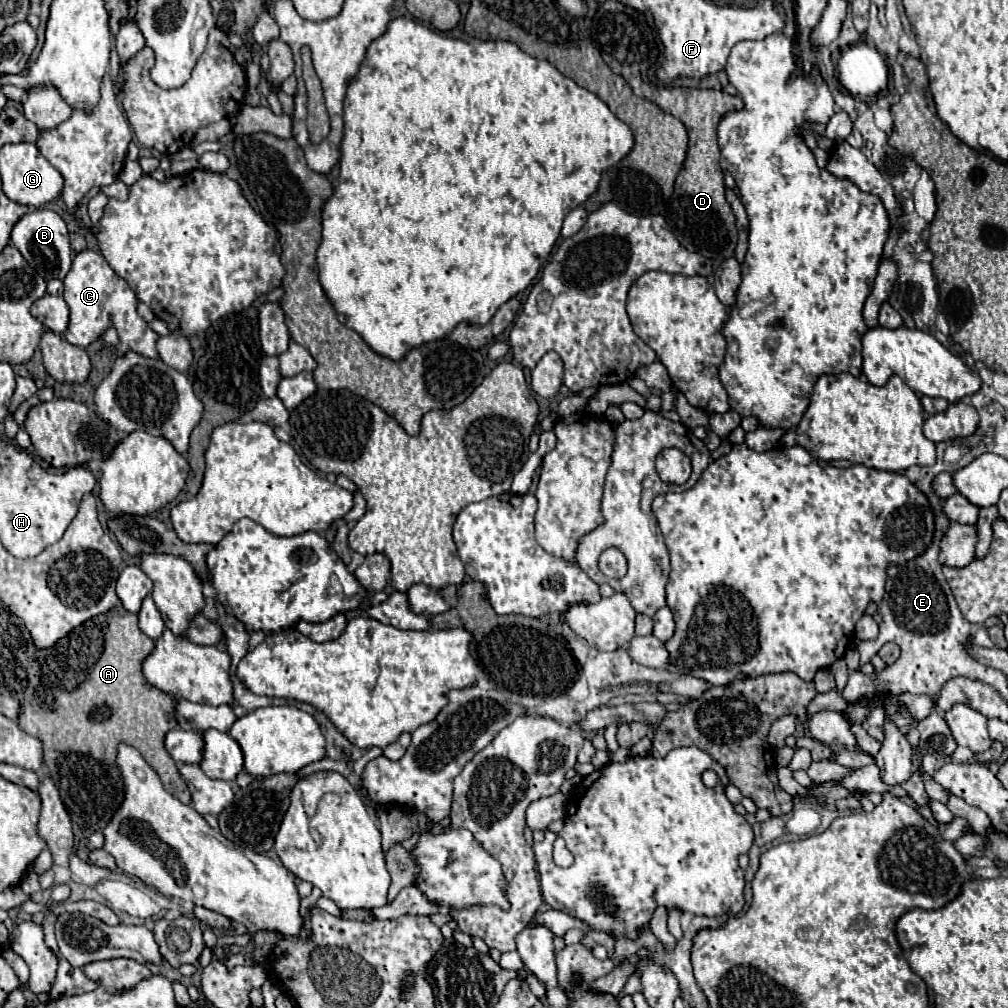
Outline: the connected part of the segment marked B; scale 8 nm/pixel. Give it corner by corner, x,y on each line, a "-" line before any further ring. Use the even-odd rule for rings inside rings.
33,209
23,215
11,231
13,245
21,251
25,261
45,279
65,279
67,271
71,269
71,245
69,245
69,231
65,221
51,209

